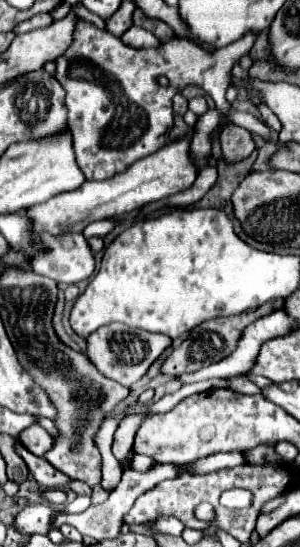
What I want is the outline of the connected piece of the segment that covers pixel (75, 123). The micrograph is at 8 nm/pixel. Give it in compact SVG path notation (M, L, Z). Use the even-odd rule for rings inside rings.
M78 22L74 42L72 46L56 60L56 80L62 84L66 90L66 108L68 108L68 126L72 132L72 142L74 142L74 152L76 152L76 162L82 168L86 180L106 180L112 178L114 174L120 174L128 166L132 166L136 160L160 150L164 144L168 144L168 132L174 124L174 112L170 106L170 98L178 94L178 90L184 90L186 86L200 86L206 90L216 106L238 126L250 130L252 134L260 134L262 138L270 136L270 128L258 120L256 116L248 112L230 112L230 104L226 102L224 94L232 86L232 68L234 64L240 62L244 54L252 48L256 36L246 34L246 38L226 46L226 48L216 48L216 50L204 50L202 46L196 46L188 40L174 38L166 44L162 44L158 50L150 48L132 48L126 46L120 38L112 36L110 32L98 30L92 22ZM160 76L166 76L170 86L162 86L158 82Z

